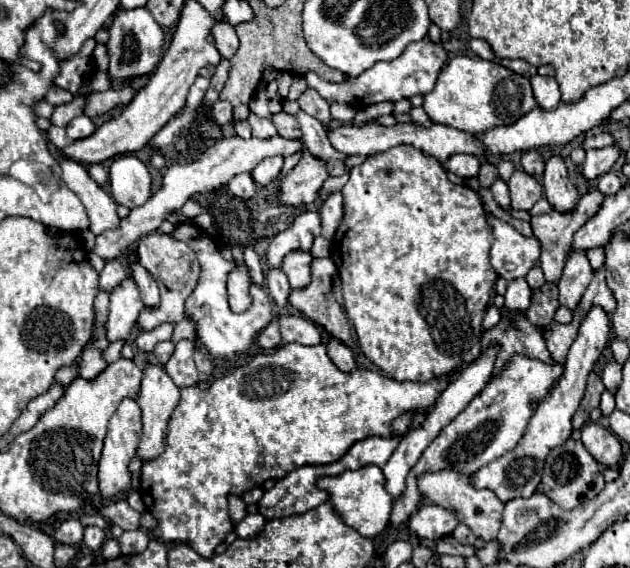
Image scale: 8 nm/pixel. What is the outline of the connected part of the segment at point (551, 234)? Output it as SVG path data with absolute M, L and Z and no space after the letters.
M591 190L587 192L585 196L579 198L575 210L571 212L557 212L557 210L551 210L549 214L541 214L541 216L533 216L531 218L531 228L533 228L533 234L535 238L541 242L541 270L545 274L545 280L551 282L551 284L557 284L559 278L561 278L561 270L567 262L567 256L569 256L569 250L571 250L571 244L573 244L573 234L599 210L601 202L603 202L603 194L599 190Z

